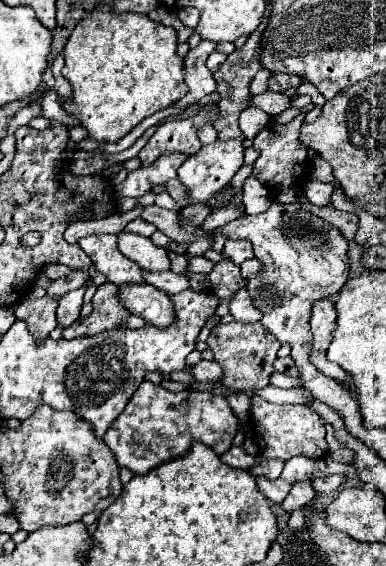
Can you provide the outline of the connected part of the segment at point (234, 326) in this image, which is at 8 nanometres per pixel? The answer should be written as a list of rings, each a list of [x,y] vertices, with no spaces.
[[[232,321],[228,325],[218,323],[210,337],[208,337],[208,349],[214,351],[214,361],[222,367],[222,385],[234,391],[250,391],[250,389],[262,389],[268,385],[270,373],[274,371],[276,353],[280,349],[276,337],[264,329],[260,323],[238,323]]]

